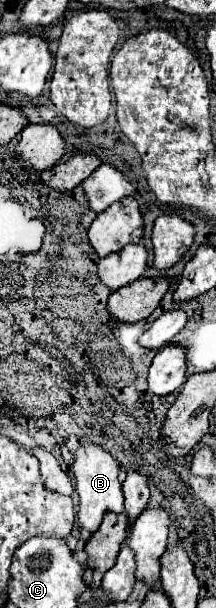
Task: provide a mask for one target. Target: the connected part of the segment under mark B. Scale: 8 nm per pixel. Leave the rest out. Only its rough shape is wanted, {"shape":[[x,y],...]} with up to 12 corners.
{"shape":[[100,445],[76,451],[78,525],[94,533],[124,511],[118,461]]}

